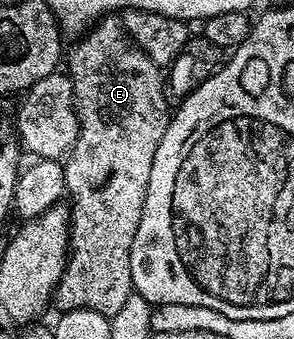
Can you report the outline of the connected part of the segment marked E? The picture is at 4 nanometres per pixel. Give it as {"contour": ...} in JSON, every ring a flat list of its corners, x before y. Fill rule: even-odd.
{"contour":[[102,17,98,19,74,43,77,44,70,51,68,48,67,51,67,63,69,59,67,74,69,80,73,82,73,104,77,107,77,139,73,143,73,148,69,150,68,155,64,156,63,159,65,190,69,208,69,258,65,261,65,271,61,275,61,280,57,282,55,299,56,302,61,302,62,308,65,309,97,311,100,315,111,317,115,313,119,313,119,309,123,309,127,297,134,294,133,278,131,277,131,245,135,241,135,233,139,229,139,221,143,217,143,205,145,204,145,194,151,177,151,165,155,161,155,149,159,149,159,141,163,141,163,133,167,129,171,118,171,106,169,107,167,83,163,78,162,68,152,63,149,56,130,40,120,18]]}

